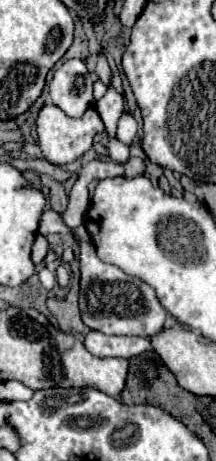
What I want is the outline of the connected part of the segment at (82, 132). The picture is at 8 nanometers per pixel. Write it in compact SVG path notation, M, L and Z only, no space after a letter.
M46 103L38 113L36 131L38 131L38 145L44 153L44 157L50 163L64 165L64 163L70 163L70 161L82 157L92 147L94 137L104 131L104 123L94 107L88 107L88 111L80 119L72 119L72 117L64 115L64 111L60 111L60 107Z

